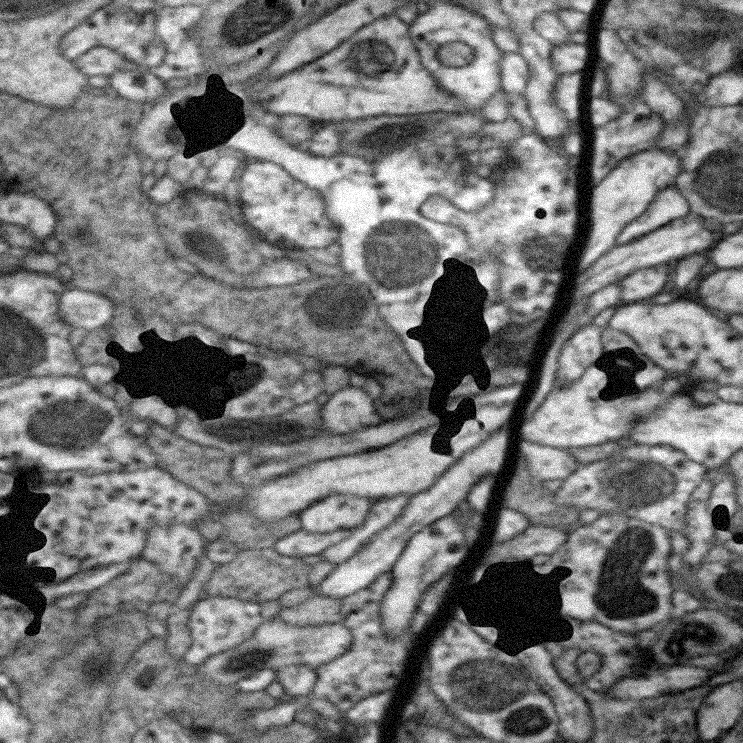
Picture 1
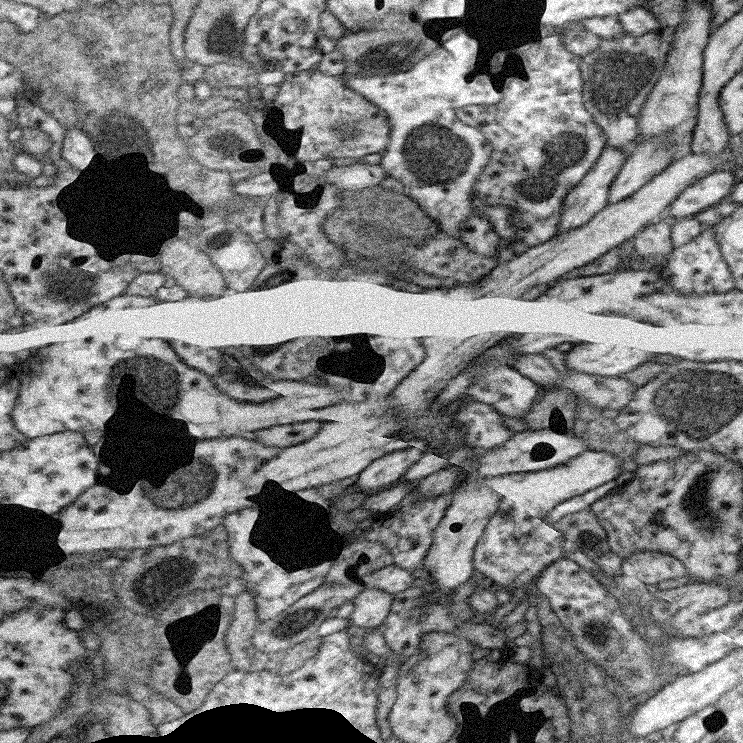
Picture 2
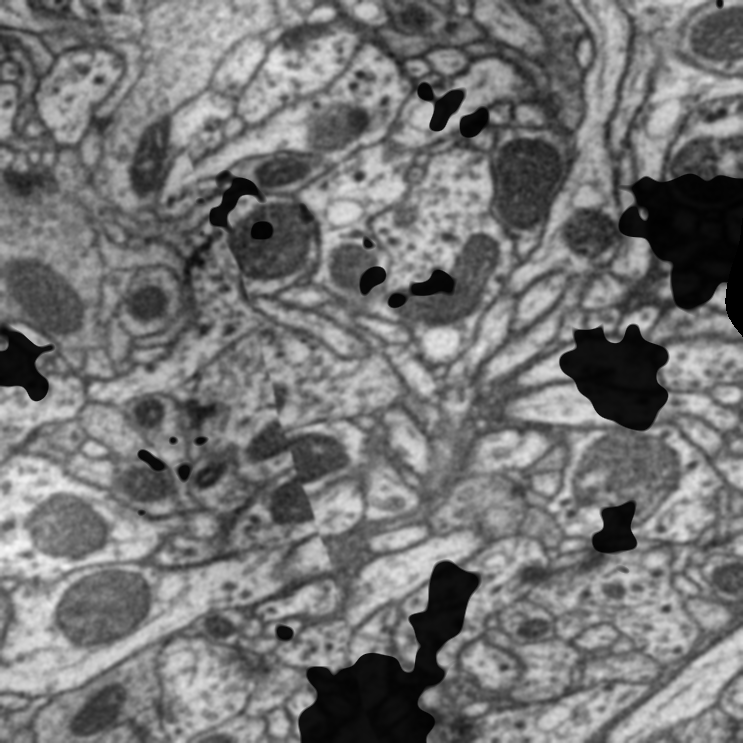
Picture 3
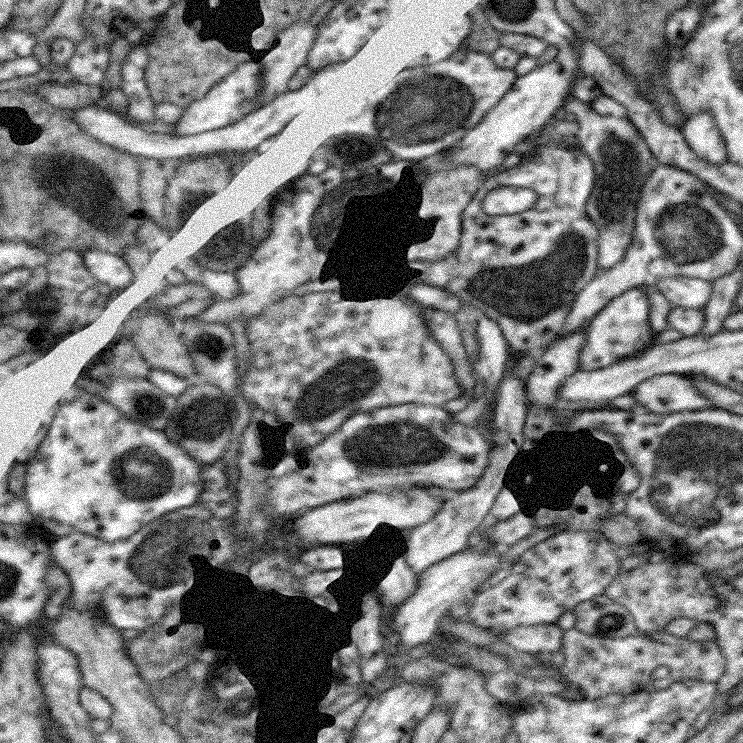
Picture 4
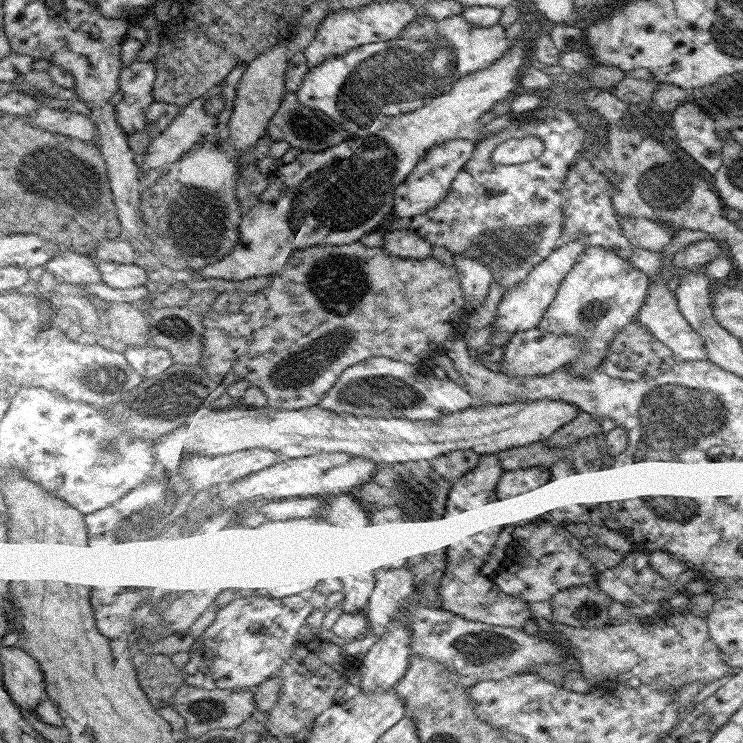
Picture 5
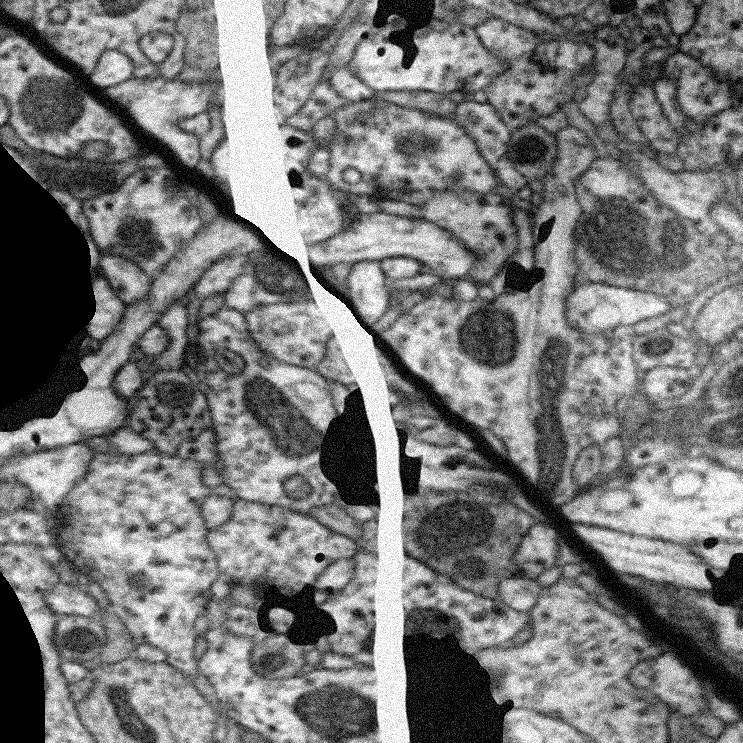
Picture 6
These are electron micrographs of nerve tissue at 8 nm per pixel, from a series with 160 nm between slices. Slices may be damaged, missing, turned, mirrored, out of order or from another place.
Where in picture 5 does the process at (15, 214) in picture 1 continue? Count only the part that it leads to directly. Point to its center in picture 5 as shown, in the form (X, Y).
(117, 276)

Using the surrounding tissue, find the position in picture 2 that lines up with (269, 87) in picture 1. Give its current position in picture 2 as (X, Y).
(303, 1)

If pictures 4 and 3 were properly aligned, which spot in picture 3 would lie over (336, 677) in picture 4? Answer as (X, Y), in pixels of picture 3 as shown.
(268, 731)

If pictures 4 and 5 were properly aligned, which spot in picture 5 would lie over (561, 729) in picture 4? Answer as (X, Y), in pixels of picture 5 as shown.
(554, 712)

